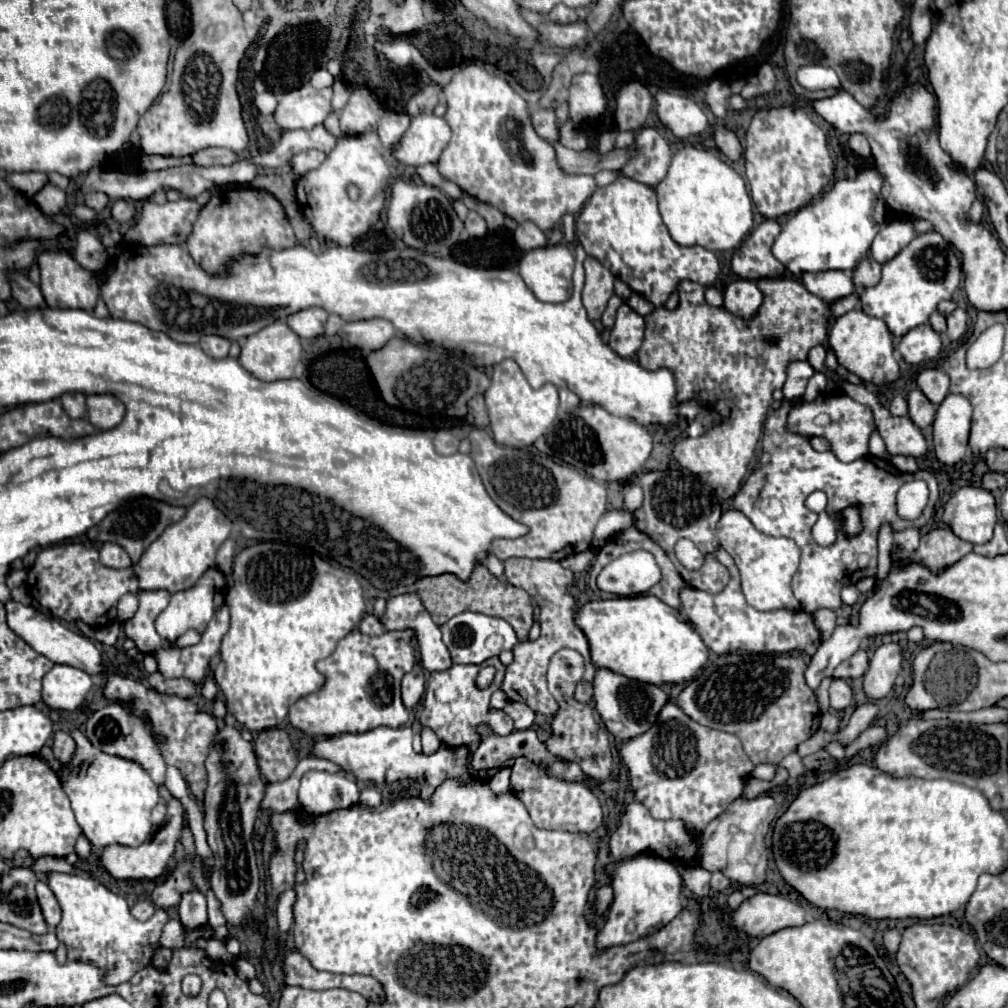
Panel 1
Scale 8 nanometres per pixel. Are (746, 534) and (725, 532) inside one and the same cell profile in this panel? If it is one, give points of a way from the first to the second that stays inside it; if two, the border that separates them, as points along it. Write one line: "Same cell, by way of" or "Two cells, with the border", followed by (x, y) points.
Same cell, by way of (735, 532)

